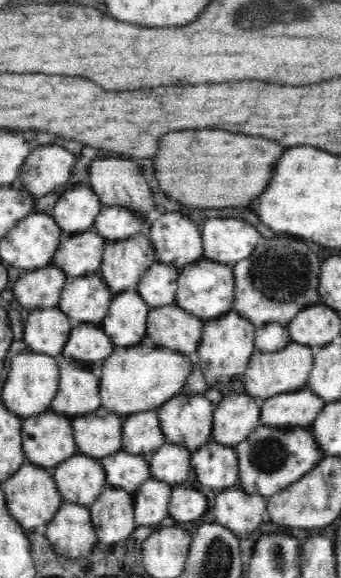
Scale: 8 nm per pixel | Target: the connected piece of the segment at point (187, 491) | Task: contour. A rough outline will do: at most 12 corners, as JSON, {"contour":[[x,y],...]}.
{"contour":[[172,488],[169,516],[201,519],[209,509],[199,489]]}

